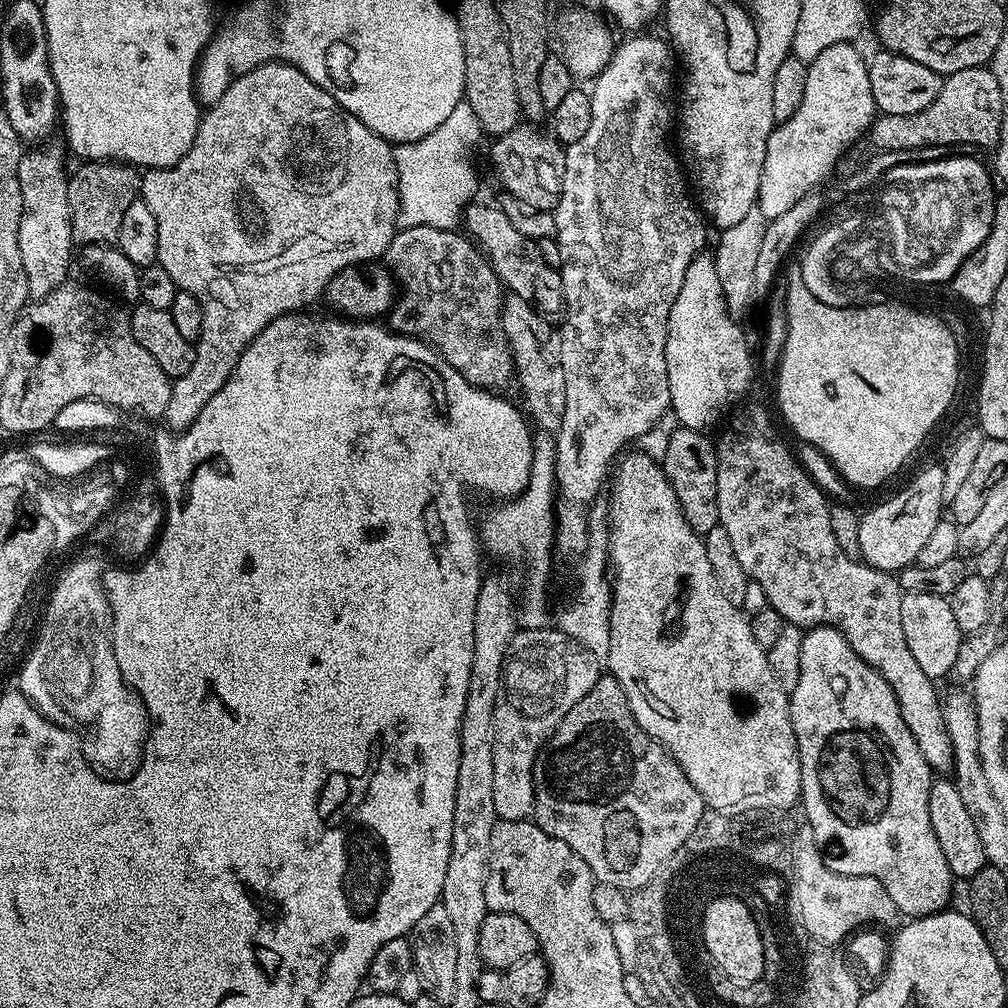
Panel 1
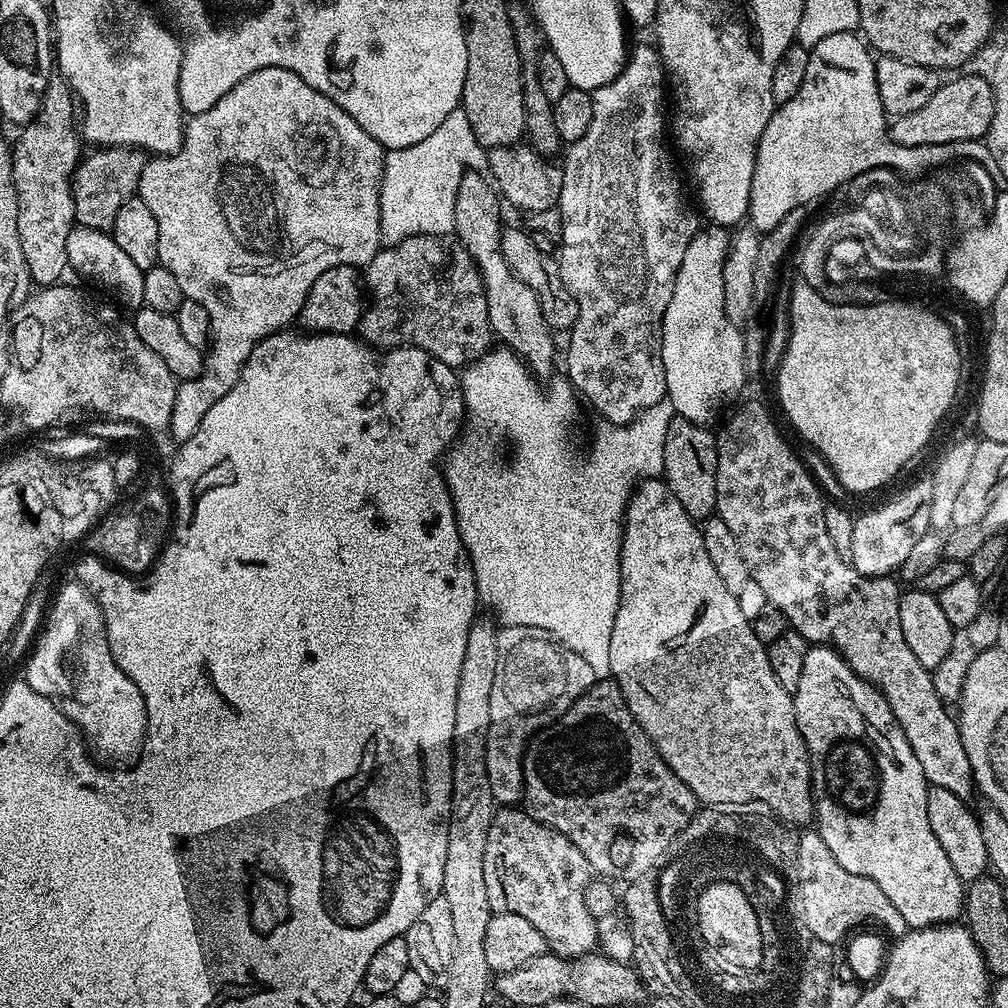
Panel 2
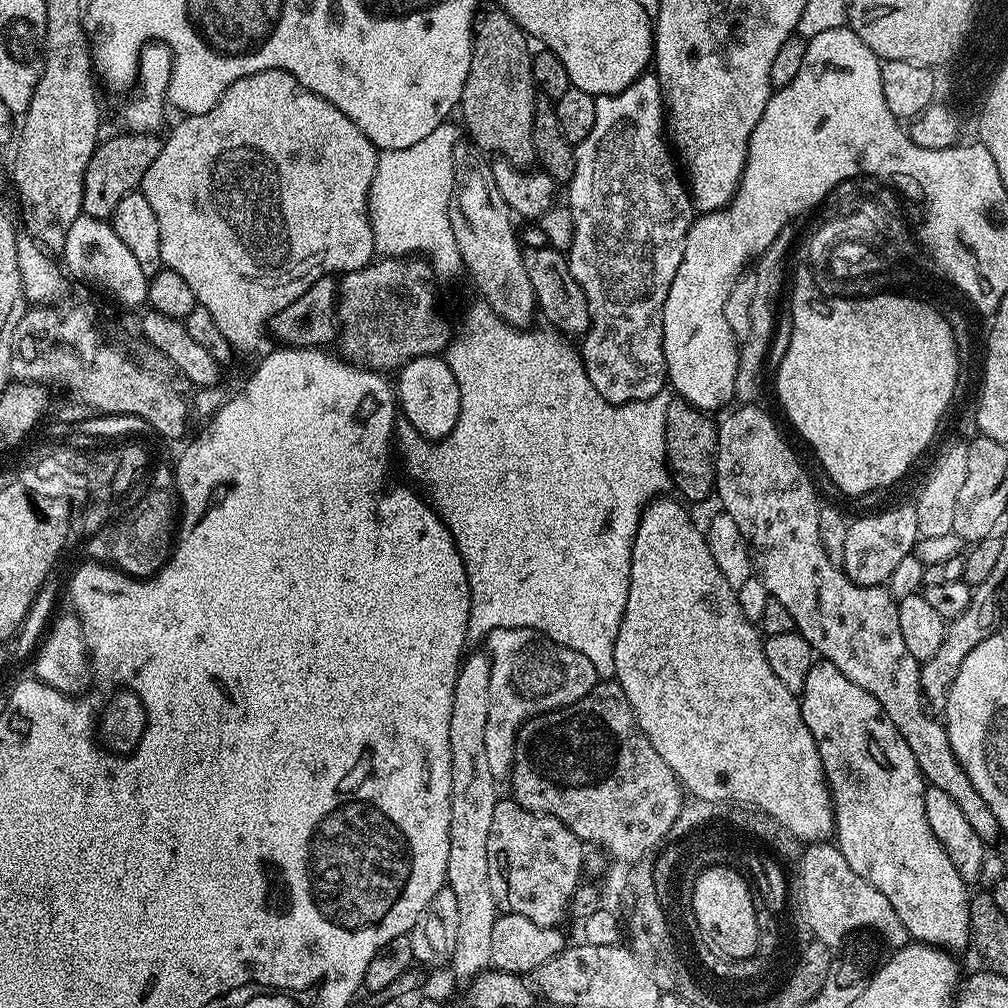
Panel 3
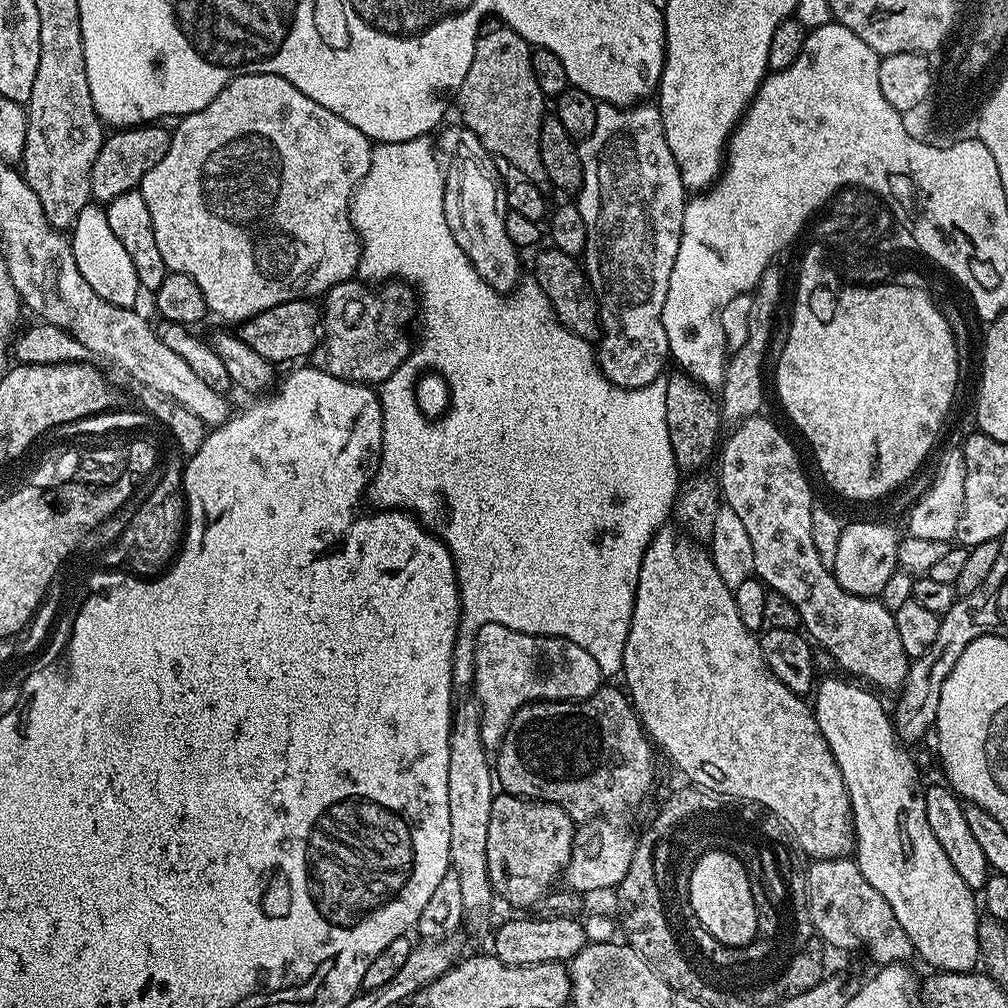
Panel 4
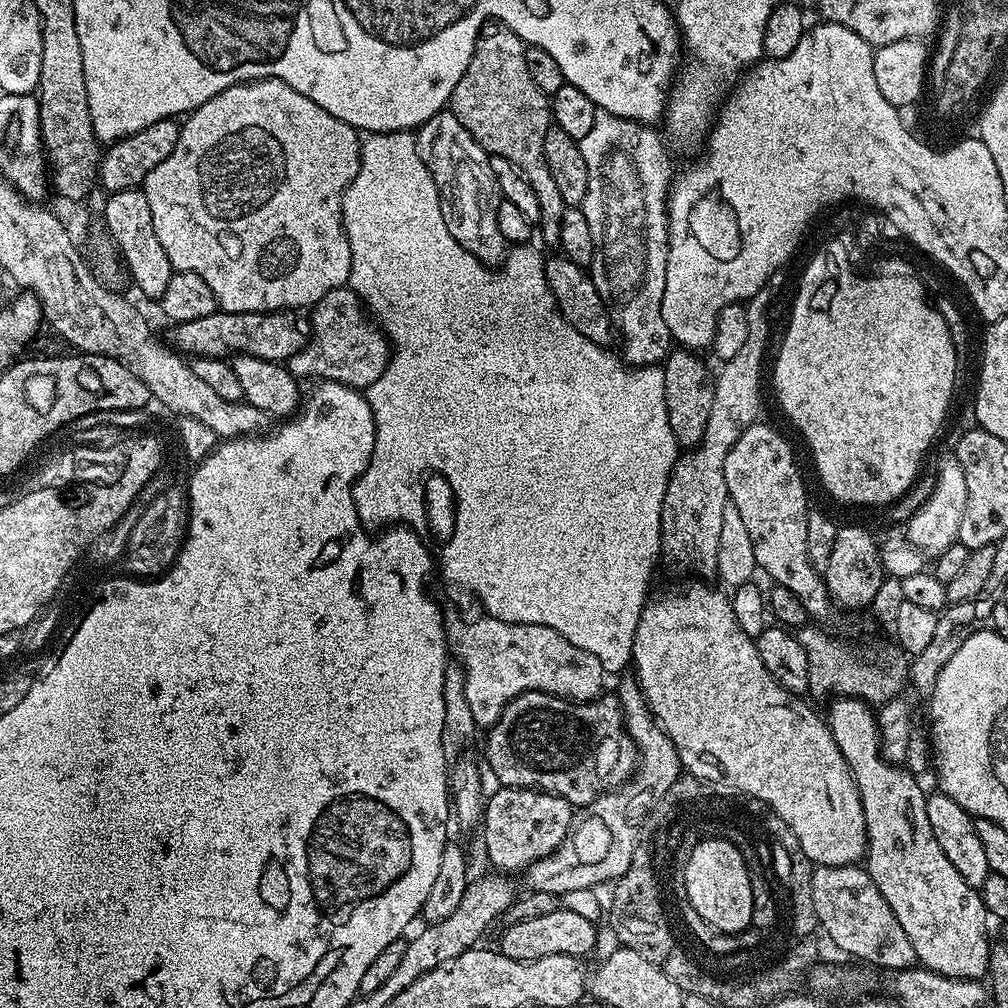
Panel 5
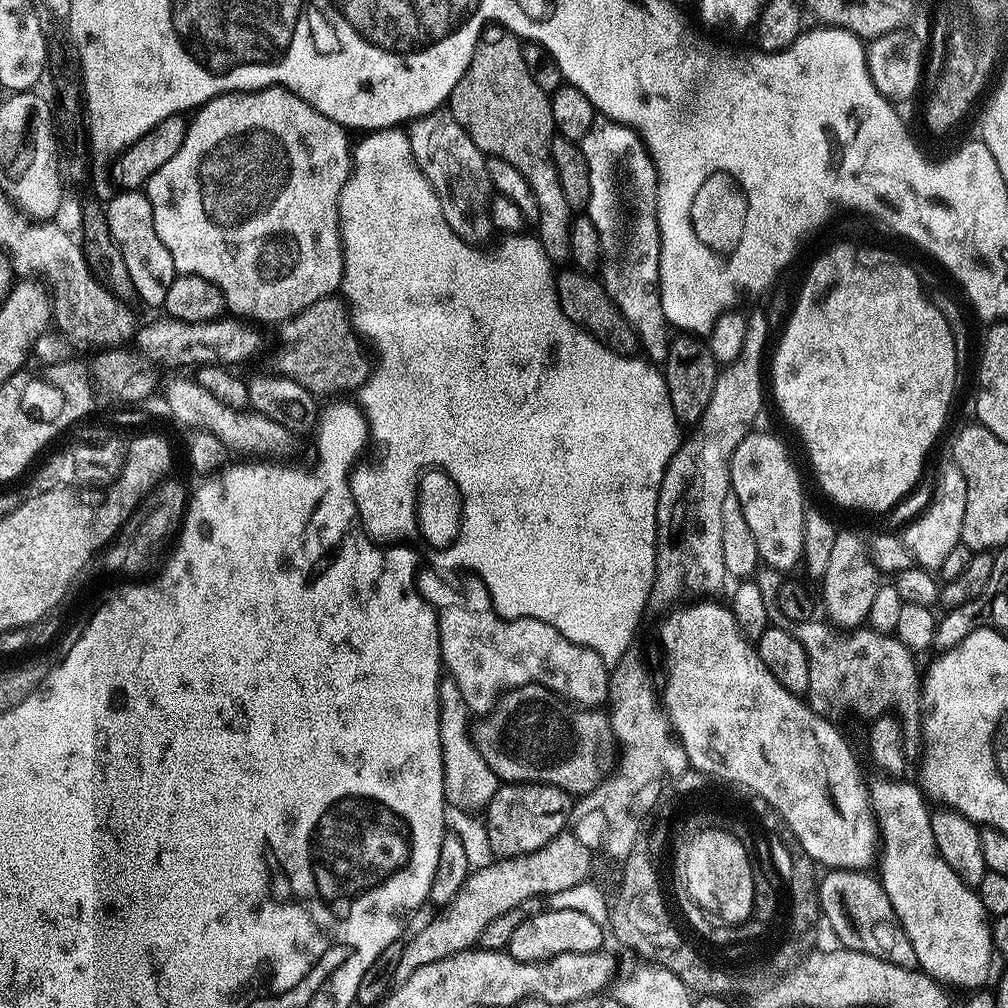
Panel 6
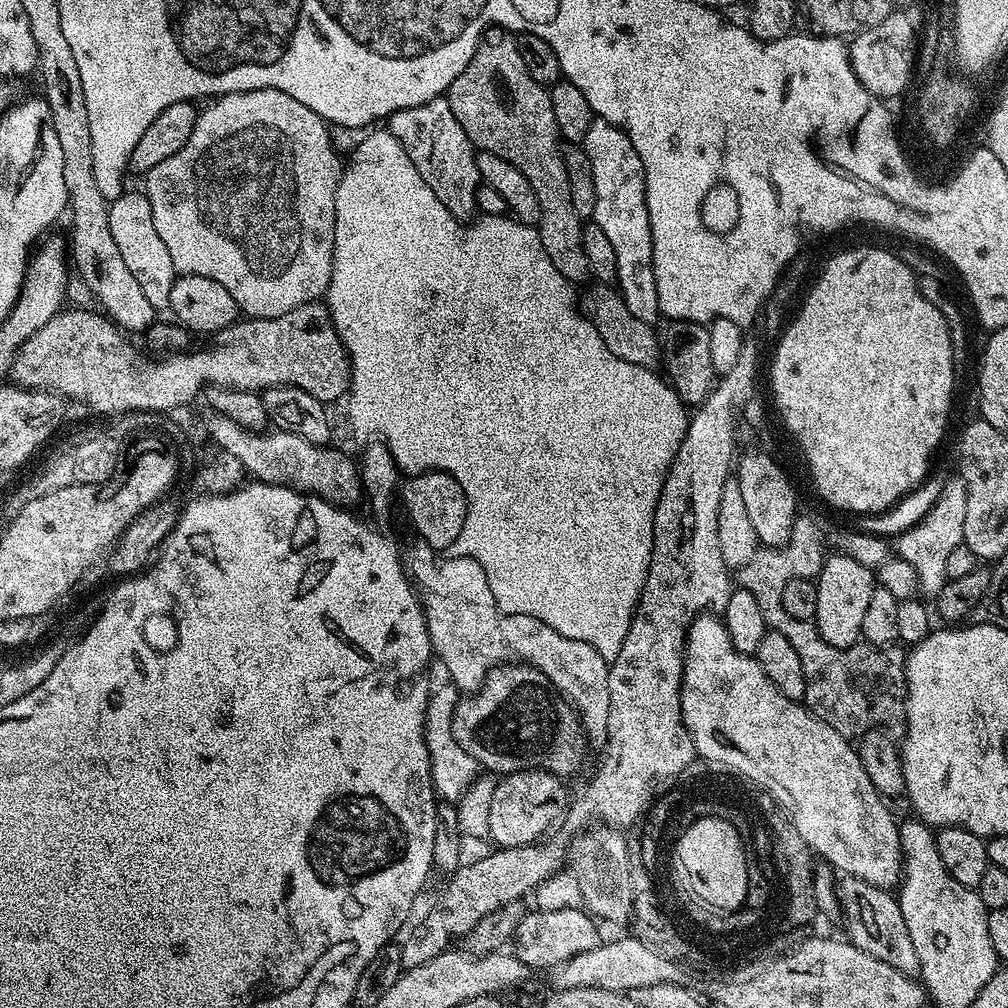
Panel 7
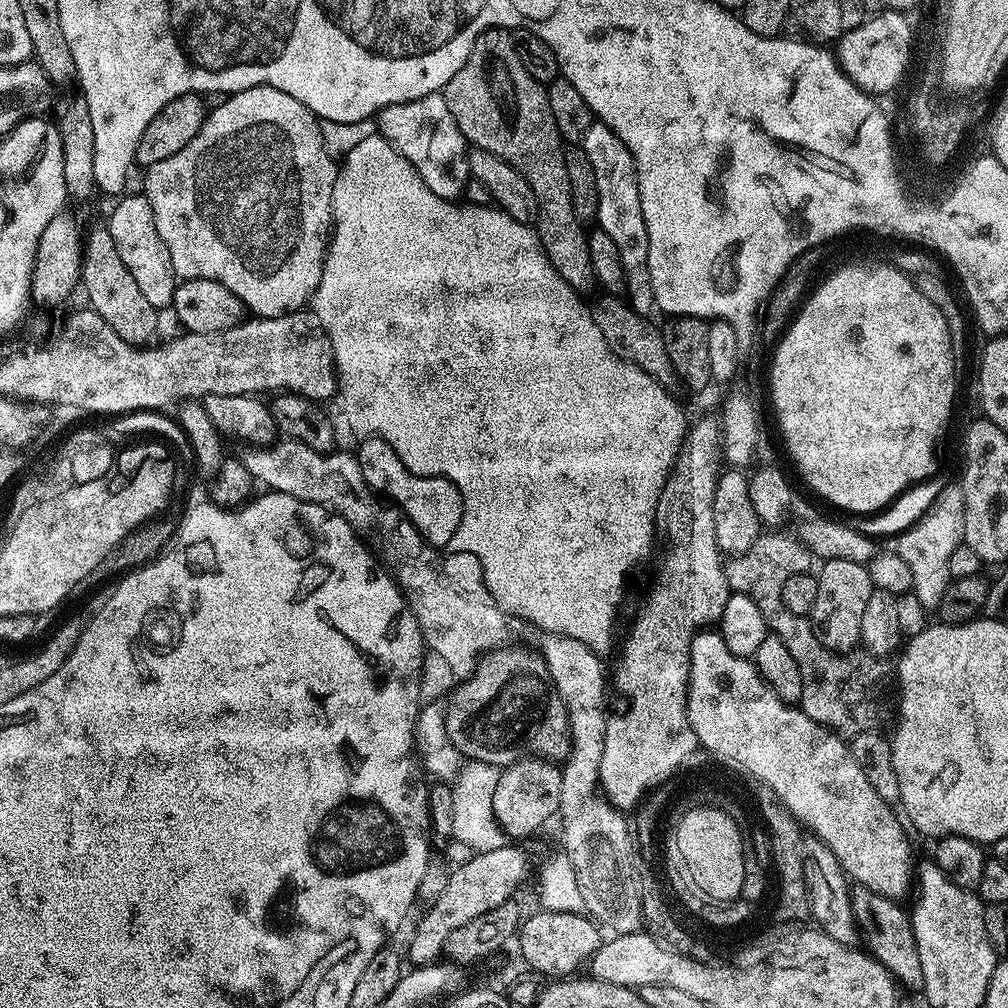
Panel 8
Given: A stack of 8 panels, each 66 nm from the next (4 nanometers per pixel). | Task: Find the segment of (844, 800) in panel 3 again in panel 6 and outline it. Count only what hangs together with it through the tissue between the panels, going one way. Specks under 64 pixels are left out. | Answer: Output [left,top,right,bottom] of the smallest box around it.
[870,778,994,990]

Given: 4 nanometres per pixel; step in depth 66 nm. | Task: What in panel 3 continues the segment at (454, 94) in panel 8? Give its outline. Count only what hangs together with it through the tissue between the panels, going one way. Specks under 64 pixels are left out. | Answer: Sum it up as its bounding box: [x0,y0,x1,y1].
[458,6,538,169]

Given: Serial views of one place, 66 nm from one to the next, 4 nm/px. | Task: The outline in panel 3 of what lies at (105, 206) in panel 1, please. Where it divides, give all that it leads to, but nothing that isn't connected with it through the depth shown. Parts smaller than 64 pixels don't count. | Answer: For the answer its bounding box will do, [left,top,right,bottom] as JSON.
[82,130,162,221]

